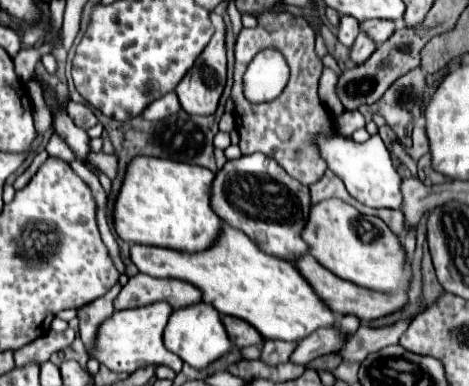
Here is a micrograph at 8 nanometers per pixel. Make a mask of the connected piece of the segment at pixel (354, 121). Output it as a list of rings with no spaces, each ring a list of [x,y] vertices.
[[[354,109],[354,111],[344,111],[338,119],[336,119],[336,129],[340,135],[352,135],[356,129],[364,127],[364,115]]]

